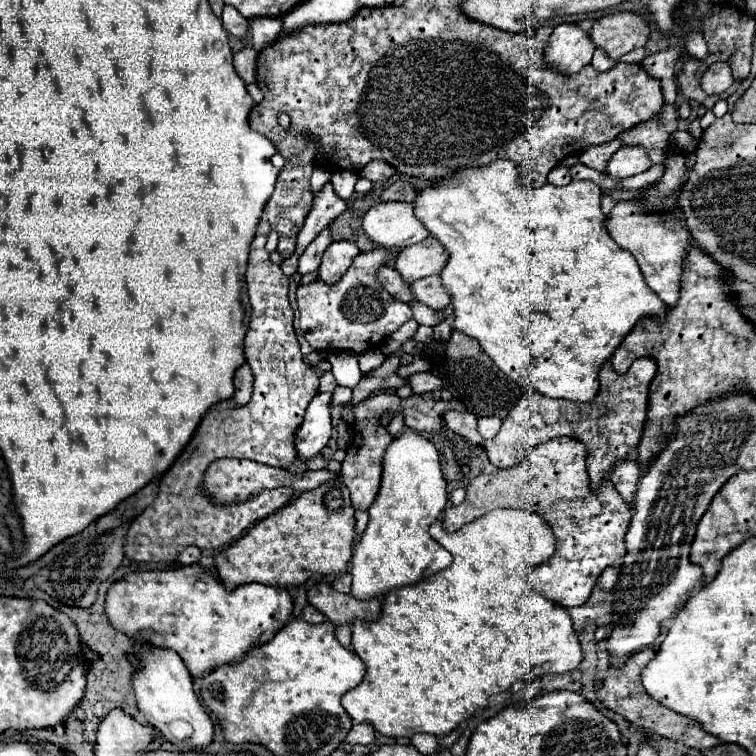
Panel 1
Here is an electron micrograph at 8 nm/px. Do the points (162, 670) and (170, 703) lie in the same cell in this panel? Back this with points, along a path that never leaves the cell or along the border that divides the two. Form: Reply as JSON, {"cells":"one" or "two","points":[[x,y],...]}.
{"cells":"one","points":[[162,687]]}

